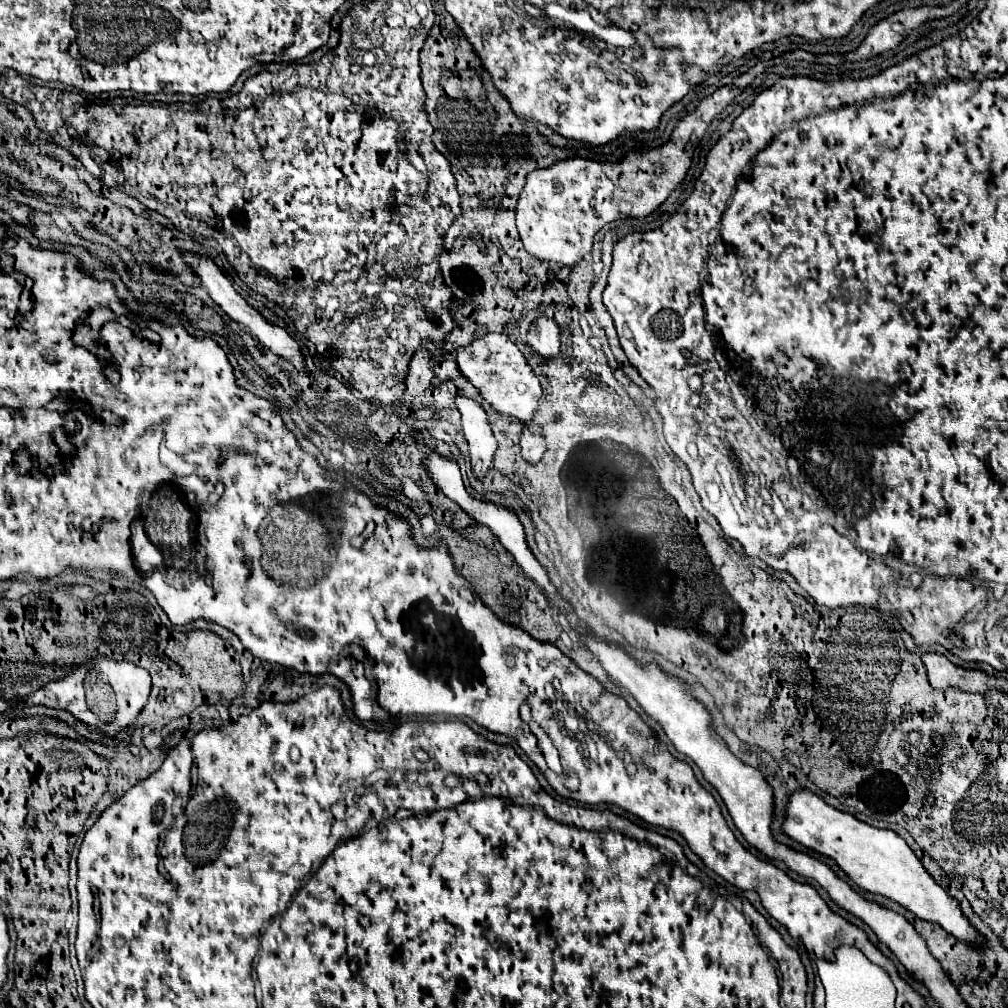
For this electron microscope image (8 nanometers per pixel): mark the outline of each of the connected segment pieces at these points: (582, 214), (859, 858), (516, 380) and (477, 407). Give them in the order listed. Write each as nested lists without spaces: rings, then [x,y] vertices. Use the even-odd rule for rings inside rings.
[[[725,86],[717,90],[715,94],[707,96],[705,100],[699,102],[697,110],[689,116],[685,116],[673,130],[671,138],[667,144],[657,146],[653,150],[629,150],[619,162],[597,162],[597,160],[587,160],[587,158],[567,158],[559,160],[549,168],[539,168],[527,176],[527,184],[519,196],[517,204],[517,230],[521,236],[521,242],[525,250],[543,260],[543,262],[557,262],[563,266],[575,266],[577,262],[583,260],[585,254],[591,252],[593,236],[607,224],[619,218],[645,218],[651,214],[657,206],[661,206],[671,190],[685,178],[689,164],[691,164],[691,154],[697,148],[699,140],[703,138],[713,114],[719,114],[733,98],[737,96],[735,86]]]
[[[797,790],[793,798],[789,798],[783,832],[795,842],[807,846],[809,850],[833,858],[859,888],[883,894],[899,902],[915,916],[939,924],[943,930],[959,938],[959,942],[973,946],[975,950],[983,948],[985,936],[965,918],[959,900],[953,898],[933,880],[933,876],[925,870],[915,852],[897,832],[873,828],[867,822],[861,822],[855,816],[825,804],[819,796],[811,794],[809,790]]]
[[[490,333],[466,347],[459,347],[456,361],[461,374],[473,382],[485,402],[489,402],[499,414],[515,416],[521,422],[531,422],[537,408],[537,400],[541,396],[541,386],[521,350],[507,335]]]
[[[455,396],[455,404],[461,412],[461,428],[463,436],[469,442],[471,466],[473,474],[483,480],[487,470],[491,468],[493,454],[497,450],[497,440],[489,426],[489,416],[481,402],[475,402],[465,396]]]

